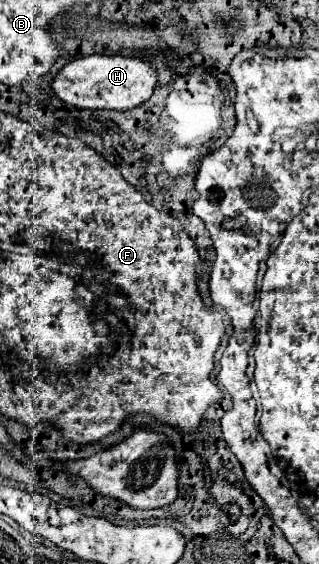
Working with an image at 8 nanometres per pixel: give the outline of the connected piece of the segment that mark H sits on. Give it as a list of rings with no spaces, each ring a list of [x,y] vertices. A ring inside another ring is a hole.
[[[94,54],[82,56],[68,62],[60,74],[52,82],[52,90],[56,96],[76,108],[90,108],[90,110],[132,110],[144,104],[156,86],[156,66],[152,62],[136,60],[130,56],[108,56],[108,54]]]

